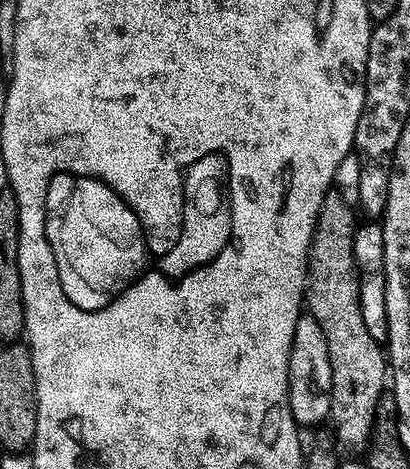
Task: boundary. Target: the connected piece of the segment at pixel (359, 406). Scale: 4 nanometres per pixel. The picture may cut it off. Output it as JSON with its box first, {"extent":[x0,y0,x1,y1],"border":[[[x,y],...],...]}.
{"extent":[305,190,389,448],"border":[[[328,190],[311,237],[311,250],[307,254],[305,306],[317,320],[317,324],[321,324],[321,332],[325,332],[325,344],[329,344],[329,364],[333,368],[329,422],[333,433],[342,445],[344,442],[347,446],[363,448],[370,443],[371,429],[375,426],[375,409],[381,400],[381,392],[389,382],[389,362],[385,357],[384,347],[377,340],[373,340],[373,336],[369,336],[365,319],[361,317],[359,270],[355,266],[353,256],[353,236],[357,225],[354,213],[356,214],[356,211],[352,203],[346,202],[338,190]]]}

